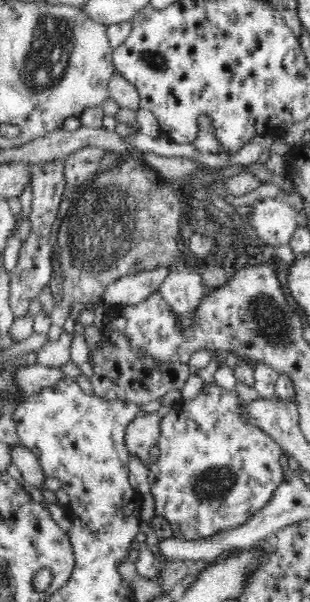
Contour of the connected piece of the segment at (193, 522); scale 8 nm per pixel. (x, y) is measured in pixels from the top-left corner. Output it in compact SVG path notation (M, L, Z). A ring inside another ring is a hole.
M213 382L205 386L198 397L175 402L162 419L160 437L156 443L160 454L157 461L149 466L148 480L156 515L169 522L174 538L184 541L210 540L220 533L242 527L254 513L268 505L284 481L280 446L257 427L245 423L239 403L235 390Z

